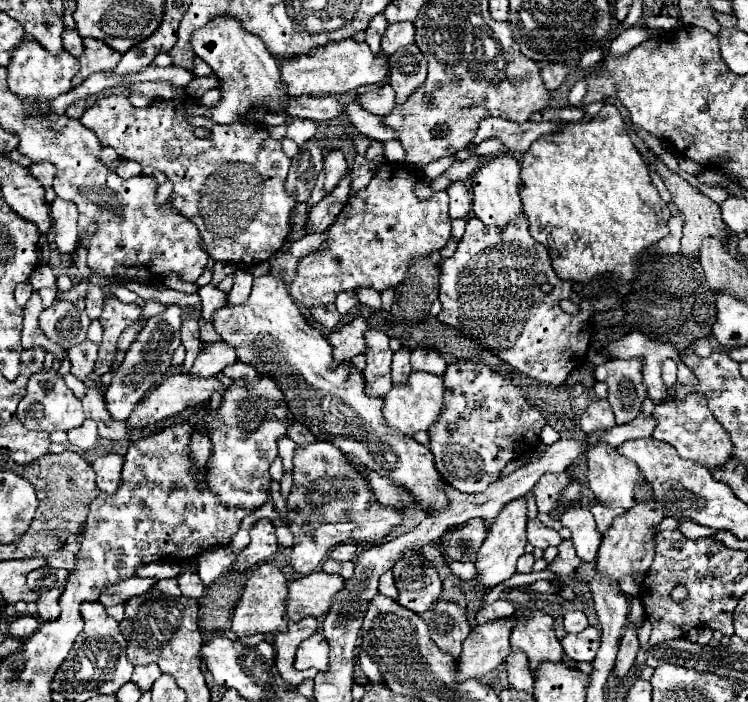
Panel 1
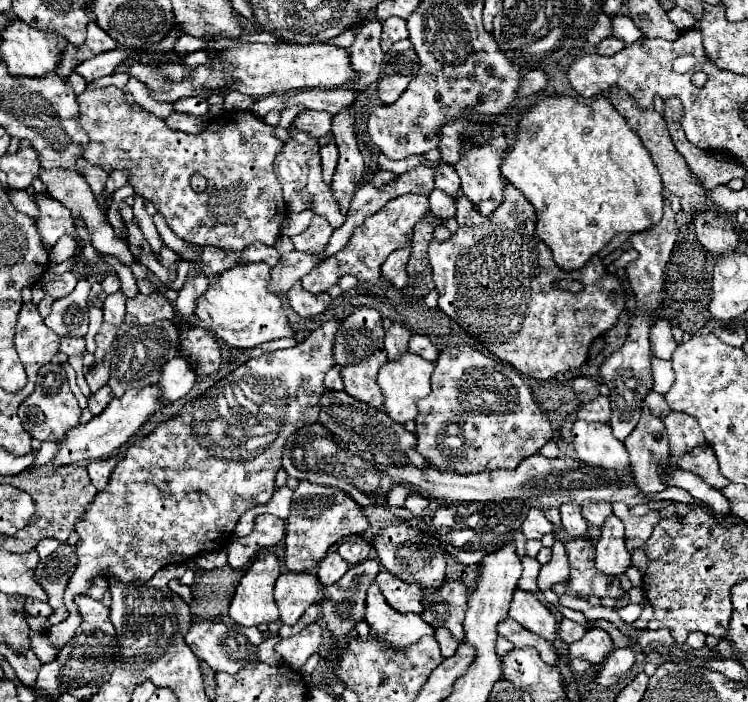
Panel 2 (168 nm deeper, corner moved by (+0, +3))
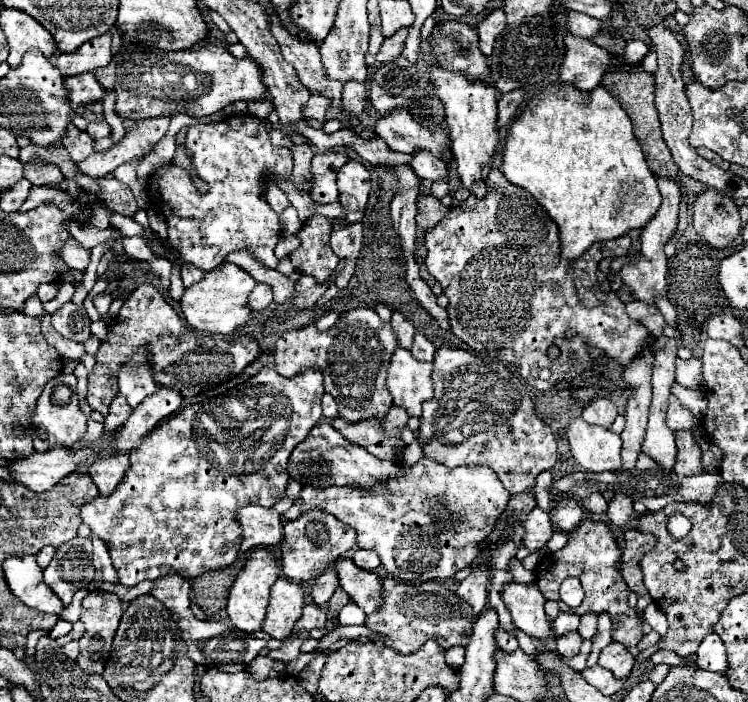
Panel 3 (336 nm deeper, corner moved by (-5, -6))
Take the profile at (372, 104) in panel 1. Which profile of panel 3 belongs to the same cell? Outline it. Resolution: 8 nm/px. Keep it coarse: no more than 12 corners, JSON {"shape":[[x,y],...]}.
{"shape":[[311,94],[301,108],[303,118],[325,120],[329,100]]}

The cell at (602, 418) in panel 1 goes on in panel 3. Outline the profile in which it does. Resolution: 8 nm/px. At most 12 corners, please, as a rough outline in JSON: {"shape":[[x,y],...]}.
{"shape":[[597,398],[583,410],[583,420],[611,426],[617,406],[609,398]]}

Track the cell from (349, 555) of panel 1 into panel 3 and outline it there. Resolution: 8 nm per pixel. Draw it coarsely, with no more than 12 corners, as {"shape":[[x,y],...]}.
{"shape":[[355,550],[353,562],[363,570],[377,570],[379,558],[373,550]]}

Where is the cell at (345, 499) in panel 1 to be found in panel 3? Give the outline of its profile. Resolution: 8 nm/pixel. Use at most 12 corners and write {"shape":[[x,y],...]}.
{"shape":[[323,510],[283,526],[281,570],[317,578],[351,550],[355,530]]}

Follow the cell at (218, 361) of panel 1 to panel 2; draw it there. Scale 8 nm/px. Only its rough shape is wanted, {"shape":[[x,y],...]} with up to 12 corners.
{"shape":[[190,361],[164,365],[160,389],[166,401],[184,397],[196,383]]}

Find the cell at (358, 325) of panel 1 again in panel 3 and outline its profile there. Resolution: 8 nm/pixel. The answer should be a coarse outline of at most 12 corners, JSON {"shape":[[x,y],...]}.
{"shape":[[323,378],[185,406],[81,508],[119,582],[233,564]]}

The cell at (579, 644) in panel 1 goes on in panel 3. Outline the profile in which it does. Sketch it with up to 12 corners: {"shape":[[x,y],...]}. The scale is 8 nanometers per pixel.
{"shape":[[623,644],[603,648],[599,664],[615,678],[631,674],[635,658]]}

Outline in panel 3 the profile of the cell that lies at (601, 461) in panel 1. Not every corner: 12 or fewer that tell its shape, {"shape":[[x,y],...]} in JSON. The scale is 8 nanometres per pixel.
{"shape":[[577,416],[567,426],[583,470],[621,468],[621,438]]}

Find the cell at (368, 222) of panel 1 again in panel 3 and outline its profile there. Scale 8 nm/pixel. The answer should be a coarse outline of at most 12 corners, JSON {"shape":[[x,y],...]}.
{"shape":[[301,276],[291,302],[301,310],[313,308],[323,296],[325,286],[315,278]]}

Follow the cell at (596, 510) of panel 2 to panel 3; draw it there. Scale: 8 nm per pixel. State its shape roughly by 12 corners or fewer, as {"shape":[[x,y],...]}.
{"shape":[[599,492],[583,500],[583,508],[595,514],[607,510],[607,502]]}

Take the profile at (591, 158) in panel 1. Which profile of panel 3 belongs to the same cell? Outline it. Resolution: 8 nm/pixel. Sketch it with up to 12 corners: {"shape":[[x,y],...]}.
{"shape":[[603,86],[539,90],[501,172],[555,220],[563,258],[661,204]]}

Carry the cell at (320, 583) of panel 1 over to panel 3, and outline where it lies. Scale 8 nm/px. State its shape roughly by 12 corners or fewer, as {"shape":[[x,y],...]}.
{"shape":[[279,578],[271,586],[261,630],[285,640],[301,618],[303,588]]}

